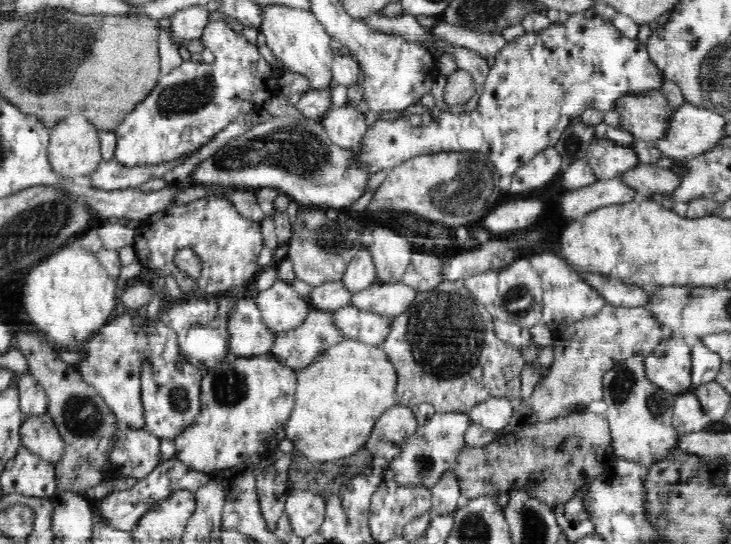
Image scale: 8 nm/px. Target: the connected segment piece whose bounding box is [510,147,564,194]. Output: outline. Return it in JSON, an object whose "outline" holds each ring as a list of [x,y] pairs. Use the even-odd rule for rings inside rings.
{"outline":[[[547,147],[514,171],[510,192],[520,194],[542,188],[560,174],[560,168],[564,168],[562,155],[556,151],[556,148]]]}

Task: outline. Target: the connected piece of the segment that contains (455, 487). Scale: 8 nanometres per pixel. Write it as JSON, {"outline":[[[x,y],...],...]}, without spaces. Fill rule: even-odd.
{"outline":[[[452,468],[440,478],[438,483],[431,487],[431,510],[432,515],[447,514],[456,510],[456,502],[460,498],[460,485],[456,479],[456,472]]]}

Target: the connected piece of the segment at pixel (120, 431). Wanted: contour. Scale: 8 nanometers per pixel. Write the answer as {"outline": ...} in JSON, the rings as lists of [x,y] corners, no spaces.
{"outline":[[[126,423],[115,424],[113,445],[107,452],[111,473],[103,482],[110,485],[121,477],[144,480],[160,462],[160,439],[155,434]]]}

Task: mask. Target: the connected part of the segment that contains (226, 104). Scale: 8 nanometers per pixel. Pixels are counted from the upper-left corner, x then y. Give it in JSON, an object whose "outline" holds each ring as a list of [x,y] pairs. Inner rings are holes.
{"outline":[[[221,17],[210,20],[201,34],[201,42],[214,52],[216,60],[212,64],[204,61],[184,61],[184,64],[172,69],[158,82],[153,92],[138,106],[135,106],[117,126],[117,146],[113,159],[124,166],[148,166],[164,164],[168,160],[176,160],[188,152],[198,151],[213,139],[215,134],[224,129],[238,116],[248,114],[252,110],[260,110],[262,104],[278,92],[278,76],[272,66],[260,55],[256,45],[248,44],[248,40],[236,34],[230,25]]]}

